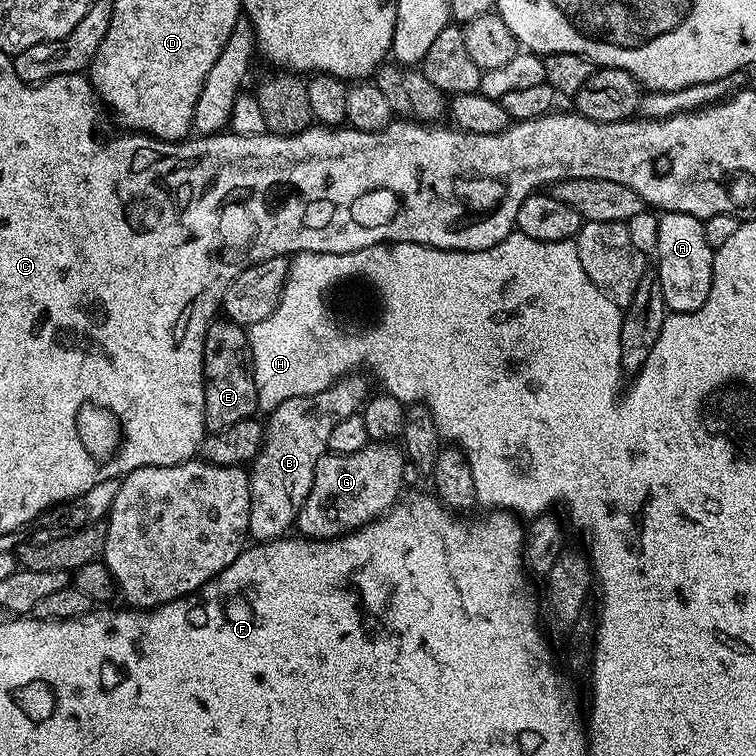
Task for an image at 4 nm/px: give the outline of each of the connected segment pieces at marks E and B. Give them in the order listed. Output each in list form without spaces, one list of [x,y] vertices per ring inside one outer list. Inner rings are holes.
[[[217,318],[204,339],[204,427],[208,432],[226,430],[234,422],[251,420],[258,412],[256,379],[252,369],[252,342],[245,325]]]
[[[359,375],[343,376],[318,394],[287,399],[269,413],[265,421],[264,442],[252,461],[250,482],[249,535],[258,542],[281,539],[295,525],[314,480],[314,467],[328,452],[330,433],[342,418],[361,411],[366,400]]]

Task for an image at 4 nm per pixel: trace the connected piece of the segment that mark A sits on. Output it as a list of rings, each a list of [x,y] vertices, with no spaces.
[[[665,212],[659,217],[654,271],[660,279],[669,313],[697,312],[704,305],[712,285],[713,251],[710,242],[706,242],[706,230],[701,217],[683,212]]]

